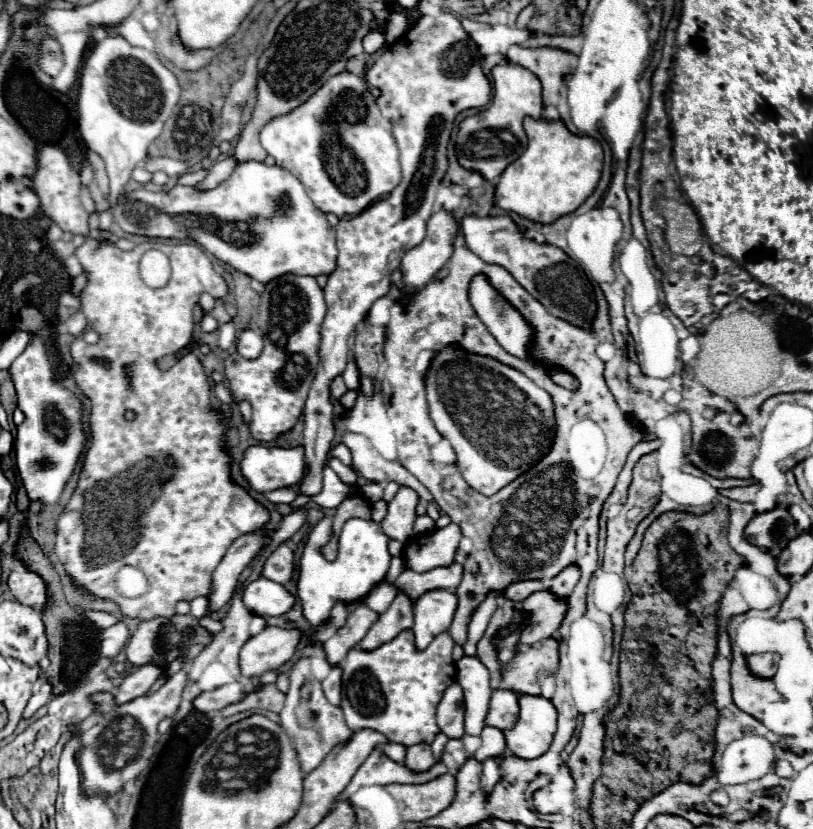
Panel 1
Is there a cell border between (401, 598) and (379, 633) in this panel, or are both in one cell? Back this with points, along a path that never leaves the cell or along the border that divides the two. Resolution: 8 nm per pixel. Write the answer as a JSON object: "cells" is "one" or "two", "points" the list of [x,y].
{"cells":"one","points":[[392,616]]}

